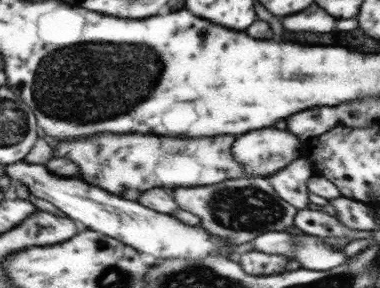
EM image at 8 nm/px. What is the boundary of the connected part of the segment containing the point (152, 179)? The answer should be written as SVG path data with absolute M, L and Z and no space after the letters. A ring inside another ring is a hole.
M39 129L40 138L53 143L54 158L68 158L78 162L82 180L108 189L108 192L127 200L138 201L153 188L203 187L246 176L230 154L236 136L204 138L202 142L188 142L186 138L164 138L144 134L100 134L76 141L58 141Z

